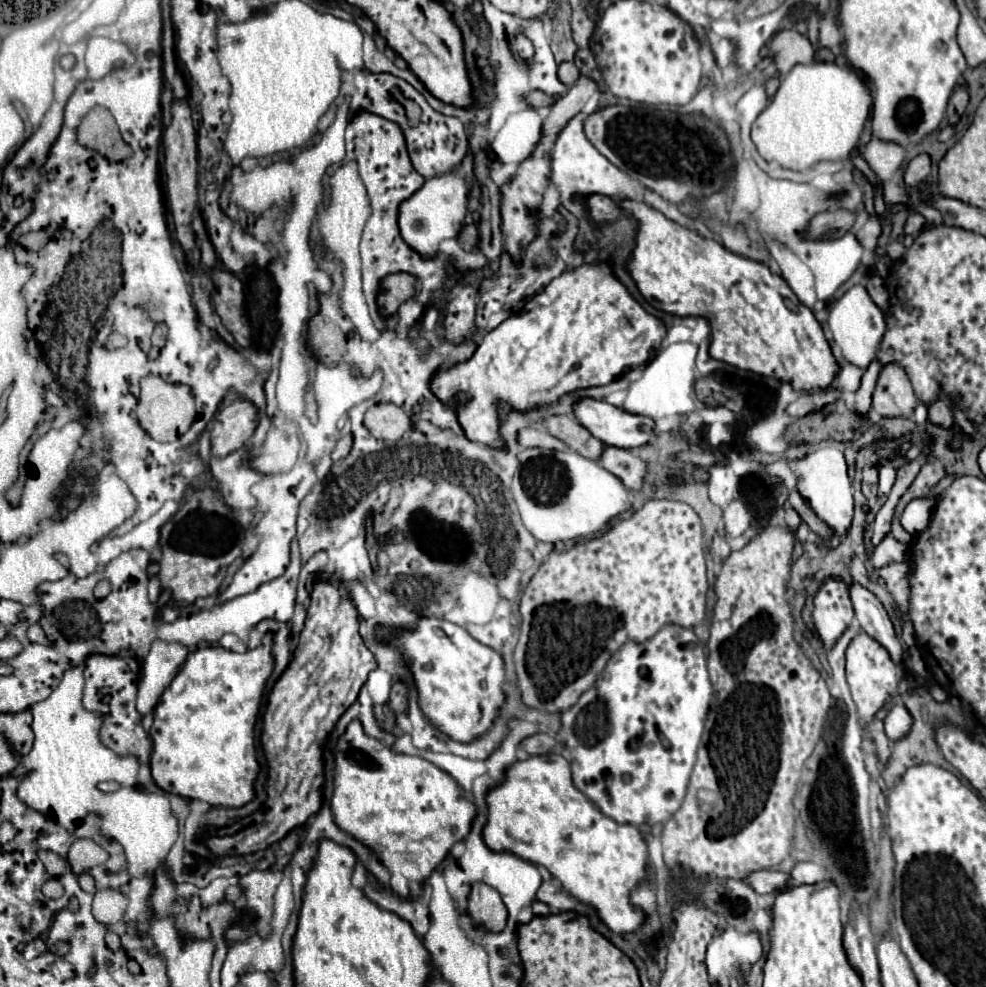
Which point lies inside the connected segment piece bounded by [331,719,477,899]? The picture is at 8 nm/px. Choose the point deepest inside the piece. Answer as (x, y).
(410, 813)

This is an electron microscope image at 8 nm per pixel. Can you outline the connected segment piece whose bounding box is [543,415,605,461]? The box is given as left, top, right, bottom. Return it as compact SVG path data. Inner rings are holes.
M567 415L549 417L549 419L543 421L543 425L547 427L547 431L551 435L555 435L563 443L567 443L569 449L577 451L579 455L583 455L587 459L597 461L603 455L603 451L605 451L605 443L601 443L585 427L581 427L581 423L569 419Z

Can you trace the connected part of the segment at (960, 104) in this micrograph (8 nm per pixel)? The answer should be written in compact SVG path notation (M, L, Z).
M961 83L955 87L955 91L949 99L949 105L947 105L947 117L949 117L951 125L955 125L959 121L959 117L965 113L967 101L969 101L969 91L967 91L967 85Z

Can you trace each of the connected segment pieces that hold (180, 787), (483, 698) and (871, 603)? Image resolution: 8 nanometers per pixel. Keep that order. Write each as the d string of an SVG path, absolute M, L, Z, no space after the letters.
M273 633L257 649L235 653L223 647L191 651L181 671L155 705L151 773L155 783L185 799L199 799L223 807L243 807L255 799L255 779L261 771L253 729L263 689L273 673Z
M435 617L419 619L415 631L395 631L393 639L399 639L403 653L413 663L411 673L415 677L415 685L419 691L421 709L437 729L441 729L445 735L461 743L471 743L491 729L493 721L497 719L497 711L505 705L505 693L503 693L505 665L501 653L473 639L467 629Z
M849 583L849 597L853 601L853 609L855 615L863 627L863 631L867 635L871 635L873 639L877 639L891 655L891 659L899 665L899 669L903 671L903 647L899 643L899 639L895 637L893 625L881 605L881 601L867 589L863 589L859 583Z

